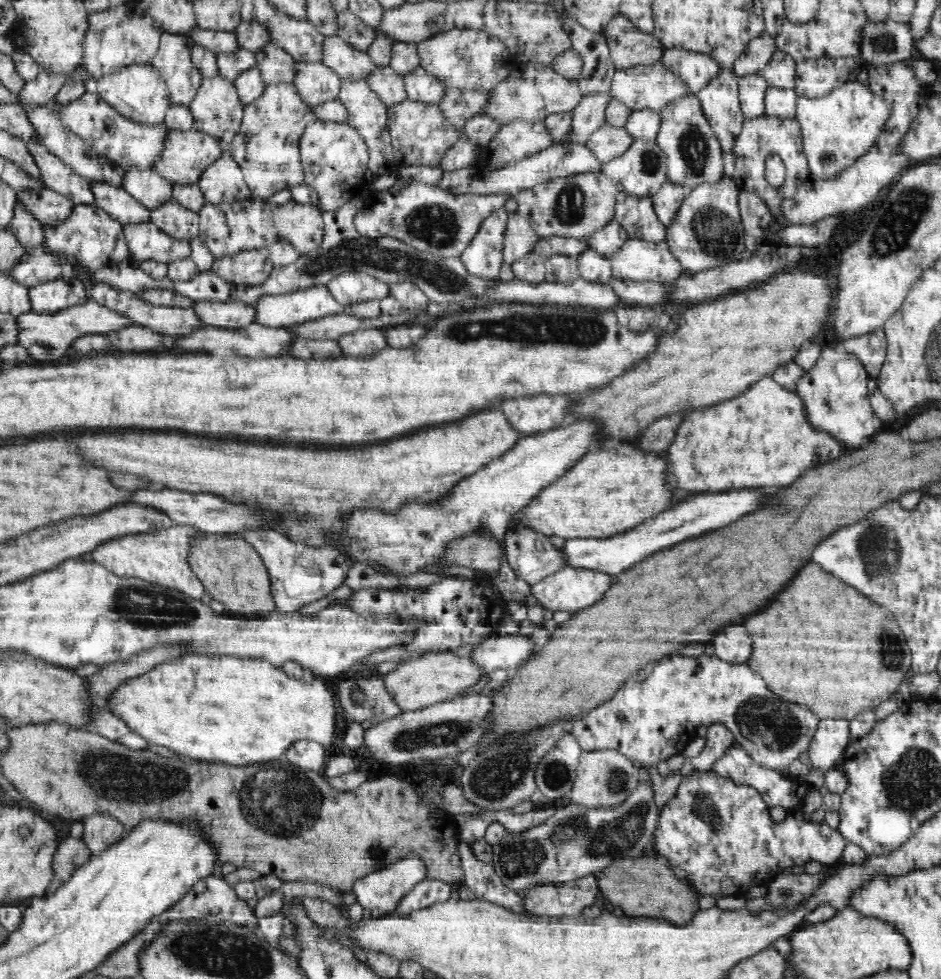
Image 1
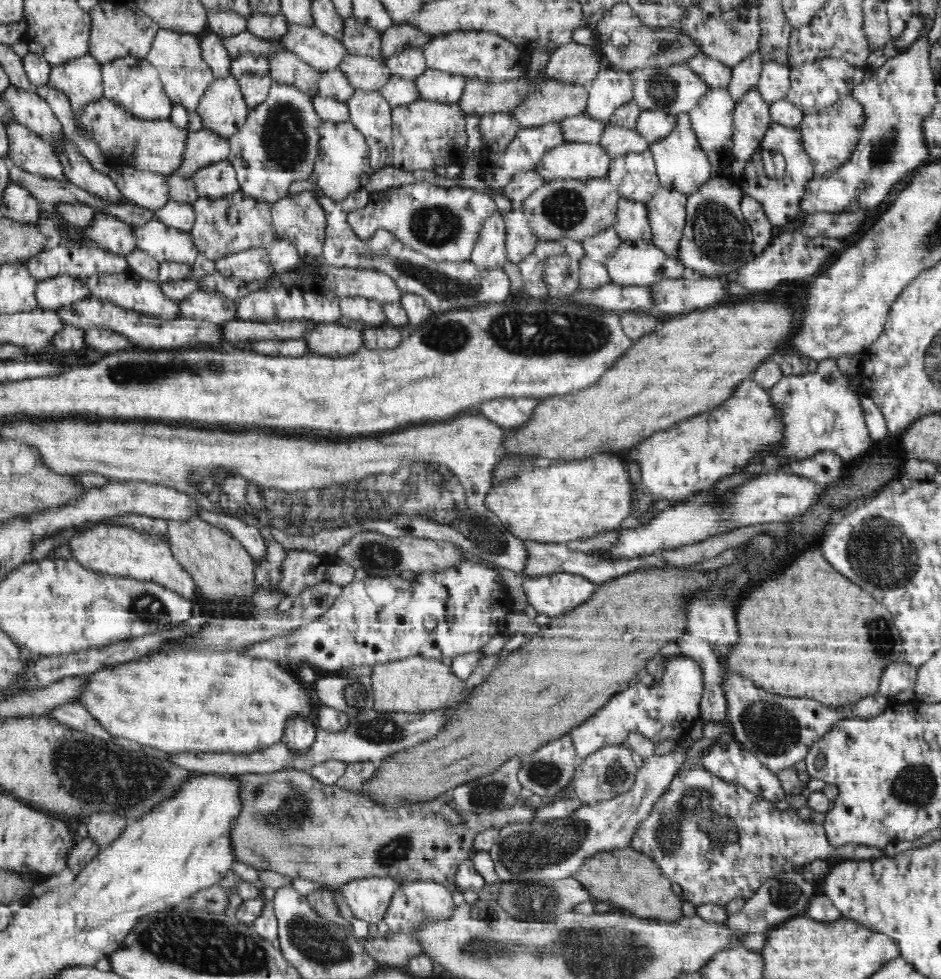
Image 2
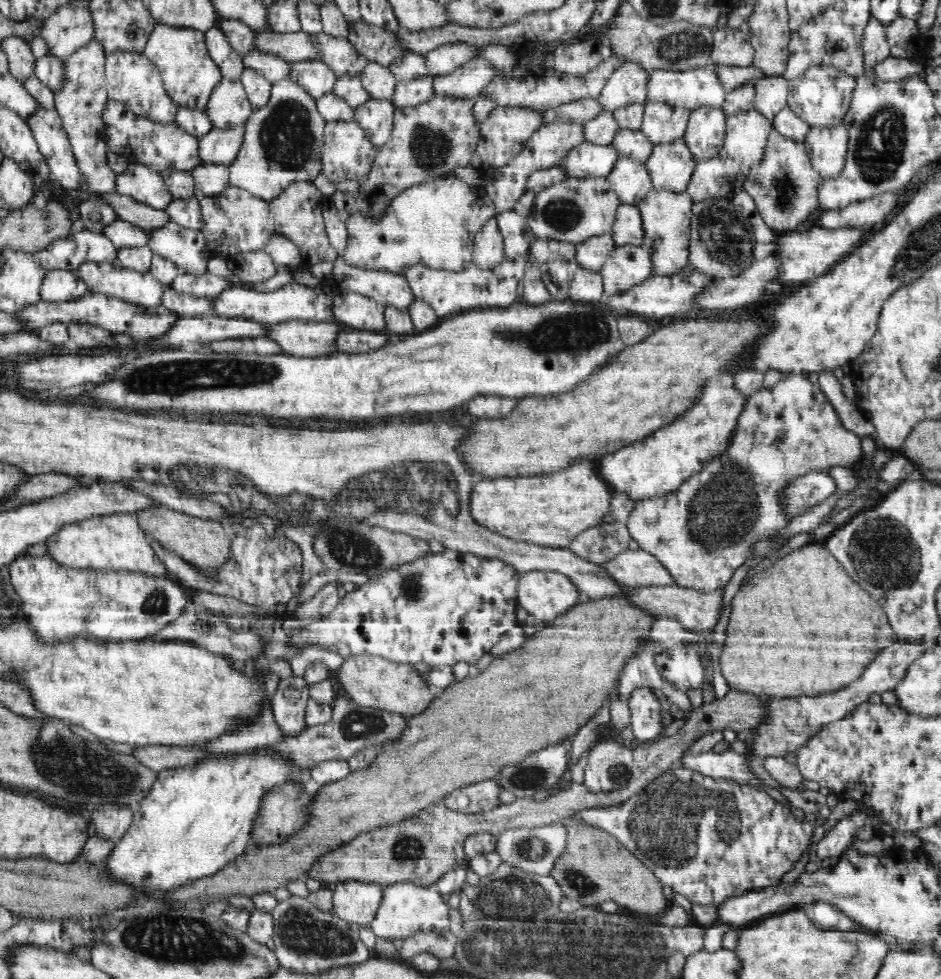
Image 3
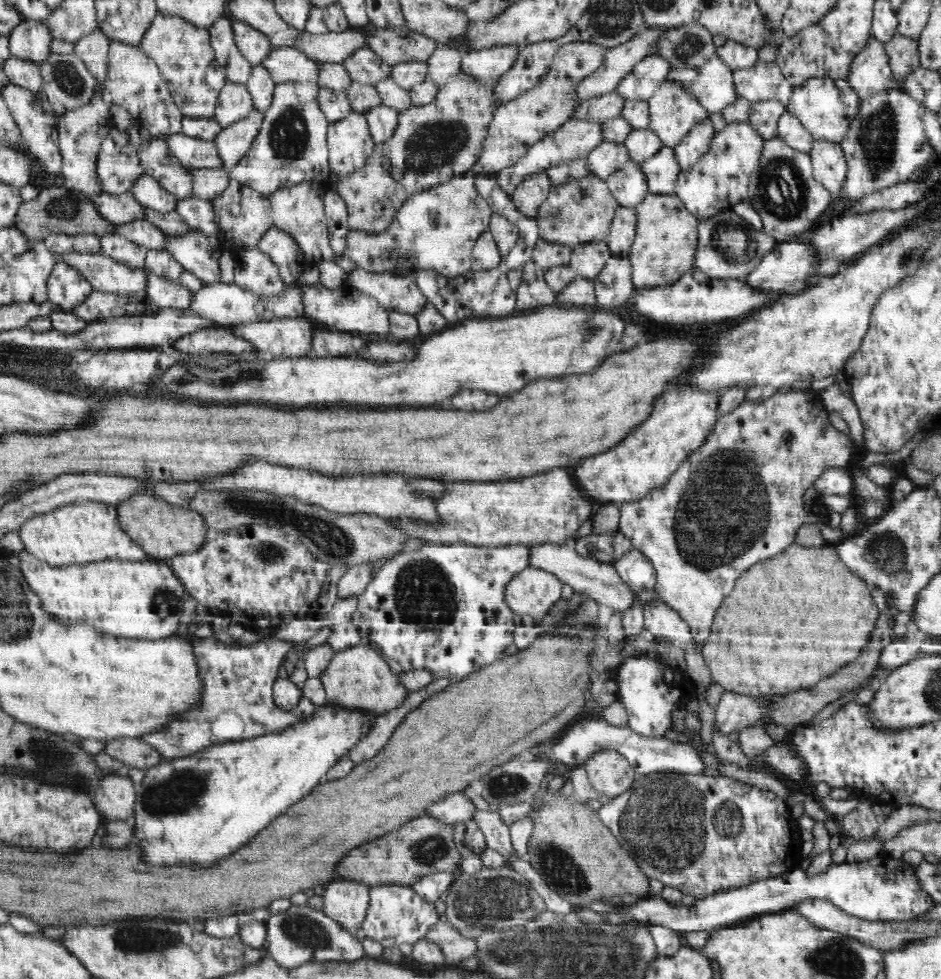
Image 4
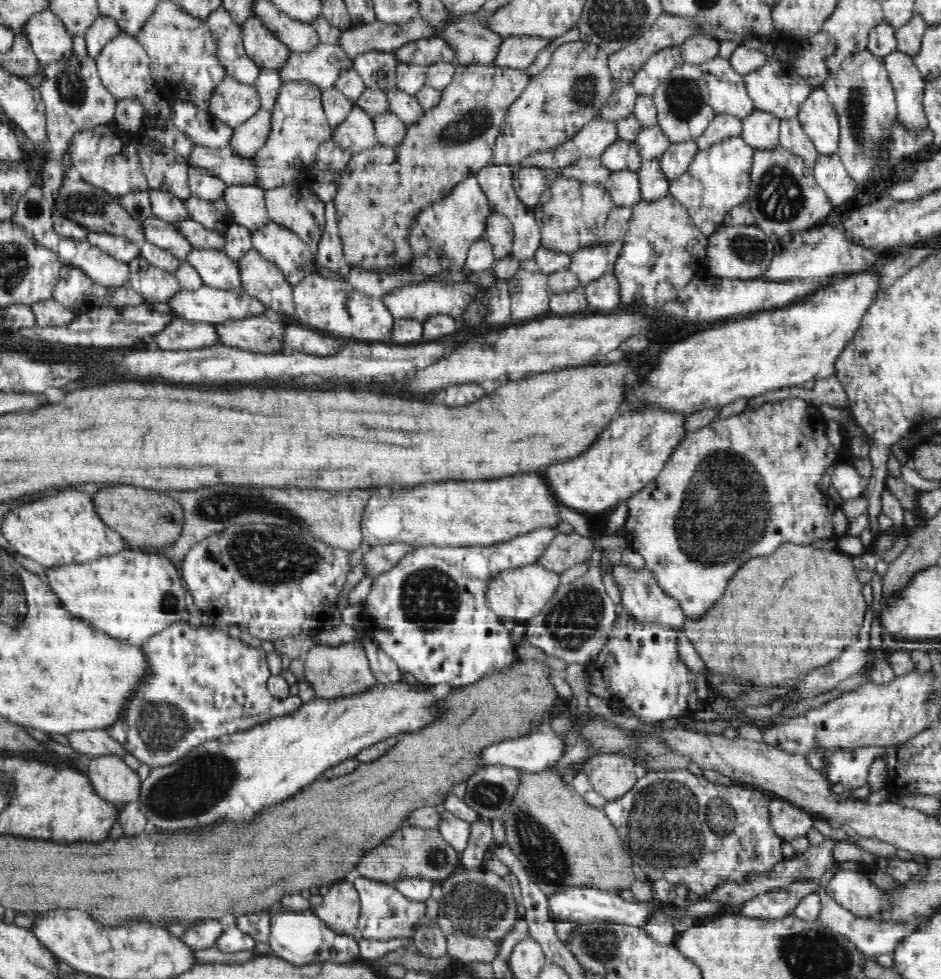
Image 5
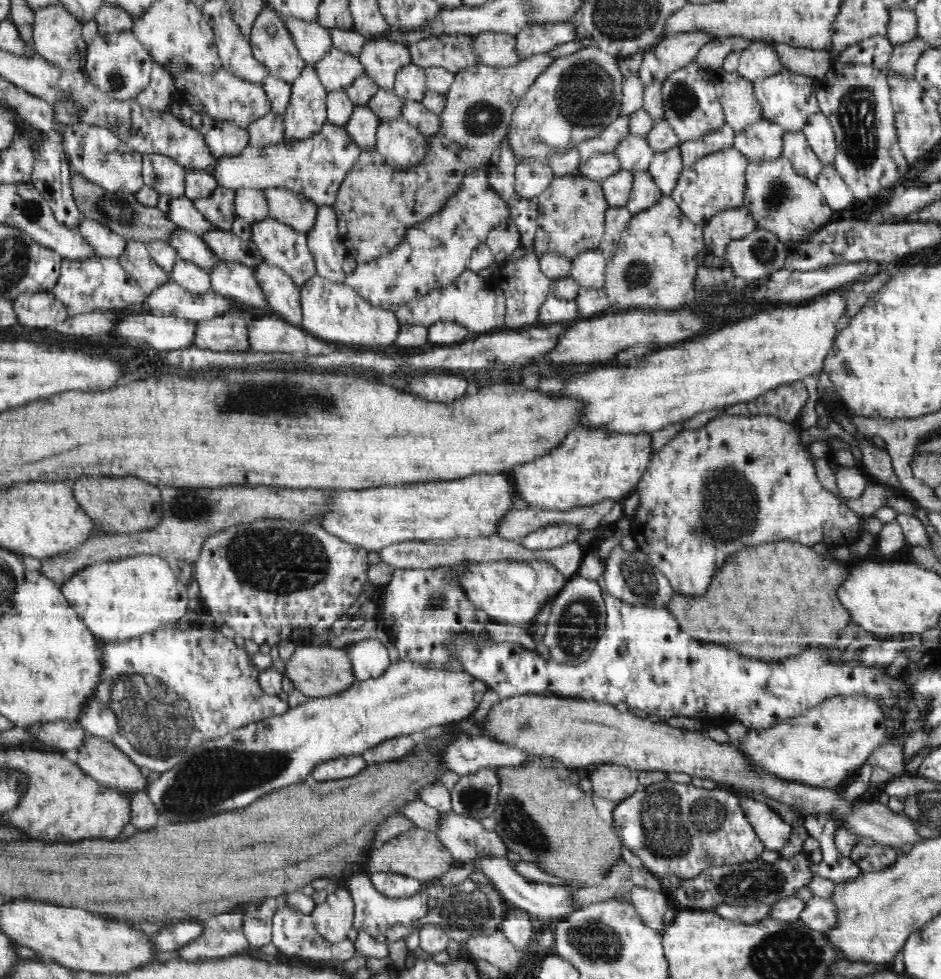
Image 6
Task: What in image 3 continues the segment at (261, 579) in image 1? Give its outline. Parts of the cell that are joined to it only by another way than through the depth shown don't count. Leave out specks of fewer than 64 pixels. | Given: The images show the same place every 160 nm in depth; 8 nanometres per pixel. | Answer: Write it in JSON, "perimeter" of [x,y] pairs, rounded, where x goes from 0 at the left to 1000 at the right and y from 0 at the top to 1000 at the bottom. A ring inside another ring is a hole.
{"perimeter":[[[176,516],[164,518],[163,521],[147,522],[142,528],[158,552],[165,552],[189,567],[191,571],[202,575],[213,587],[228,588],[232,593],[231,587],[235,586],[234,582],[240,578],[242,572],[249,570],[247,545],[234,532],[202,527],[180,520]]]}

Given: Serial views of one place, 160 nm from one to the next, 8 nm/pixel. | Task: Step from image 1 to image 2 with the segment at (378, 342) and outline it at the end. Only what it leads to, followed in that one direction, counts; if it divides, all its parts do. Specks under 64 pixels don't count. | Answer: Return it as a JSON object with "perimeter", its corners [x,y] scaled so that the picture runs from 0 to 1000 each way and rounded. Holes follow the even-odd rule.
{"perimeter":[[[340,330],[340,333],[327,337],[322,346],[332,363],[366,365],[385,355],[385,333]]]}

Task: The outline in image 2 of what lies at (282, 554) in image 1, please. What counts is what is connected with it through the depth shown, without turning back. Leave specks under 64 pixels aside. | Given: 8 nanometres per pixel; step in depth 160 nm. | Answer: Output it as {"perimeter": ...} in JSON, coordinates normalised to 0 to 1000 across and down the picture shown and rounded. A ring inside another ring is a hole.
{"perimeter":[[[217,520],[213,523],[213,529],[244,544],[253,554],[256,554],[270,572],[282,571],[283,552],[272,536],[262,535],[254,528],[240,527],[239,524],[226,524]],[[304,560],[304,570],[300,574],[299,594],[284,604],[303,605],[305,609],[316,610],[324,601],[348,592],[349,578],[357,575],[357,569],[336,566],[327,562]]]}

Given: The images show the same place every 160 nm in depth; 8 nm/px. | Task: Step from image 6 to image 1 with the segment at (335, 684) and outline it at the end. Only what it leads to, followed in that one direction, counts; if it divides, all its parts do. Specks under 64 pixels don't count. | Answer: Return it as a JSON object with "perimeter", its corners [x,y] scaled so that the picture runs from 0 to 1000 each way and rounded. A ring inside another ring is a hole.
{"perimeter":[[[485,665],[453,667],[425,677],[421,684],[409,688],[406,696],[426,727],[448,725],[463,718],[479,716],[499,703],[515,688],[515,683],[502,669],[486,671]]]}

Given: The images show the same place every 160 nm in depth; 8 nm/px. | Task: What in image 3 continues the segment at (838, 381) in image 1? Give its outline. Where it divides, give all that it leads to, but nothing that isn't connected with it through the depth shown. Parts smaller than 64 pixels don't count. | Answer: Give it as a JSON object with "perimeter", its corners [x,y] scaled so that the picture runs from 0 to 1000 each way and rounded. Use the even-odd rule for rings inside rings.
{"perimeter":[[[833,388],[796,404],[780,440],[779,456],[774,461],[750,472],[745,482],[725,493],[717,504],[676,512],[664,535],[679,560],[696,568],[714,588],[716,598],[725,601],[756,604],[769,600],[806,552],[818,552],[838,534],[828,521],[828,503],[837,491],[857,483],[879,481],[883,475],[904,478],[917,468],[915,446],[895,435],[871,394],[859,388]]]}

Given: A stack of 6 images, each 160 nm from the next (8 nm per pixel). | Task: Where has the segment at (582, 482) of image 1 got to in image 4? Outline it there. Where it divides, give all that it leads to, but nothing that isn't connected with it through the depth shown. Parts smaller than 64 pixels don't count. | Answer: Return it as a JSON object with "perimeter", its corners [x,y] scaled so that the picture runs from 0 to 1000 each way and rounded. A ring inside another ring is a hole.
{"perimeter":[[[597,477],[539,491],[482,492],[478,503],[463,511],[468,533],[454,537],[445,533],[410,531],[426,539],[436,550],[446,550],[455,556],[495,556],[510,559],[538,557],[601,556],[610,552],[618,533],[629,525],[629,511]]]}

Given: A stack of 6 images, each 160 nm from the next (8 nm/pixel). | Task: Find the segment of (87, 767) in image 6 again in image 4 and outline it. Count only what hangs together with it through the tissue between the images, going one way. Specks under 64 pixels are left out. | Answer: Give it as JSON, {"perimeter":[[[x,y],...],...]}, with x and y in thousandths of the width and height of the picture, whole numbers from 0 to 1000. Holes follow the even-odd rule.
{"perimeter":[[[136,793],[111,796],[107,804],[102,805],[101,808],[98,815],[106,832],[130,840],[140,838],[146,809],[142,806],[142,799]]]}

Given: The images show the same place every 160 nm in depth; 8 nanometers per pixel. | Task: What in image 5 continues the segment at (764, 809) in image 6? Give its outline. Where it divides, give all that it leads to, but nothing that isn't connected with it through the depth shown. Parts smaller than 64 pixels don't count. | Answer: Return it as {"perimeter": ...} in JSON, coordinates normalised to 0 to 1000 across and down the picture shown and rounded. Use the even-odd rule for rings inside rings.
{"perimeter":[[[825,817],[819,821],[819,831],[820,843],[835,861],[845,856],[857,855],[863,846],[865,834],[838,819]]]}

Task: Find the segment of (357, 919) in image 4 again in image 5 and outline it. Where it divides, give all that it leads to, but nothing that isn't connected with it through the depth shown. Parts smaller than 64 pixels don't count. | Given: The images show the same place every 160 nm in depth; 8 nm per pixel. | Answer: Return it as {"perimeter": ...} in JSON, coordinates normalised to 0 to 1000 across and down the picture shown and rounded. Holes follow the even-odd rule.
{"perimeter":[[[373,900],[354,901],[340,925],[332,927],[357,953],[374,955],[383,938],[384,923],[379,907]]]}

